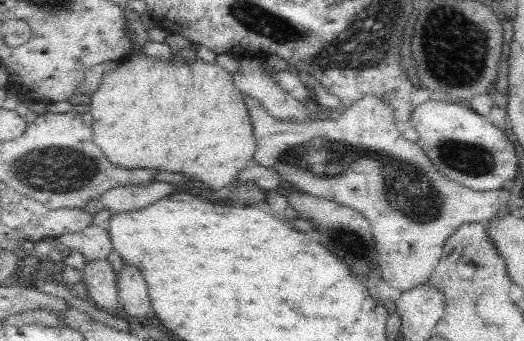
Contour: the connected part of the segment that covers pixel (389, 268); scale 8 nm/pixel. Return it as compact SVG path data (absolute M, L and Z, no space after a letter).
M244 94L248 107L256 150L252 163L276 170L282 180L310 195L329 199L358 210L370 222L374 245L378 247L378 263L382 279L394 289L406 291L428 281L435 265L442 257L446 239L463 223L482 222L500 214L500 190L474 191L458 181L441 175L420 144L402 136L402 127L394 122L390 103L372 94L343 108L338 119L284 120L272 118L257 99Z

